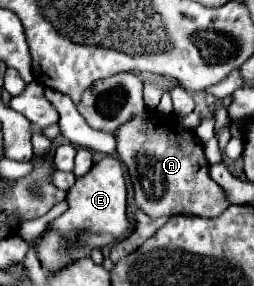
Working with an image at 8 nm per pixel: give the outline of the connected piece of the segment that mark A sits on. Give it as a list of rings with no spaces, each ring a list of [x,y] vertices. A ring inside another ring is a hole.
[[[147,111],[145,119],[133,119],[117,129],[117,153],[129,169],[135,203],[151,219],[171,215],[195,215],[213,219],[221,215],[231,201],[225,191],[209,177],[209,163],[203,147],[193,133],[187,133],[177,119],[161,117],[157,111]]]

